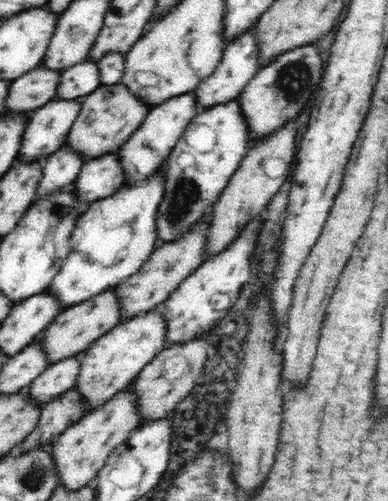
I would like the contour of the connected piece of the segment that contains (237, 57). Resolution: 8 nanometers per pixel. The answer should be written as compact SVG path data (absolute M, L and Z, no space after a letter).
M256 25L249 27L243 35L239 35L235 41L226 44L221 61L217 64L215 71L194 89L196 103L200 110L204 110L213 105L227 103L231 99L238 99L242 89L249 83L252 77L255 77L259 71L258 47L256 46Z

